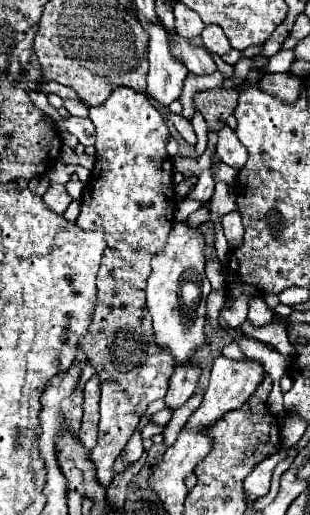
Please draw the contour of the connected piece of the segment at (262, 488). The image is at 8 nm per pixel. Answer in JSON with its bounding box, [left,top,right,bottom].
[244,449,286,497]

